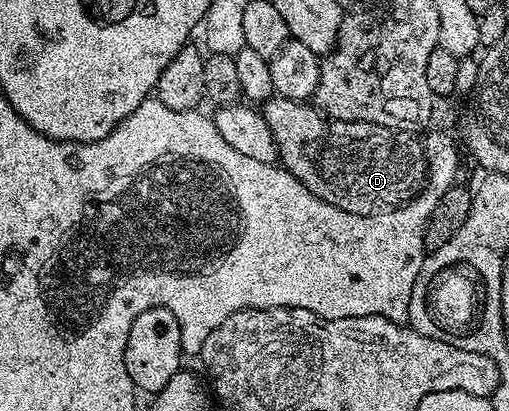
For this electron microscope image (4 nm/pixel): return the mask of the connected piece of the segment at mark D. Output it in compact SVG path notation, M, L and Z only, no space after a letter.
M273 97L263 104L262 114L276 142L278 159L283 167L287 169L295 179L302 181L302 185L306 185L306 189L310 189L310 193L314 193L322 201L326 201L330 205L334 205L343 211L349 211L355 215L375 215L377 211L391 211L397 207L403 207L404 204L409 203L415 195L420 194L420 190L424 188L424 184L429 176L428 157L424 153L424 143L421 142L421 140L416 140L419 138L417 138L415 134L406 131L392 131L388 127L379 127L373 123L343 123L341 119L329 119L327 115L321 113L315 106L309 105L307 102L299 99Z

